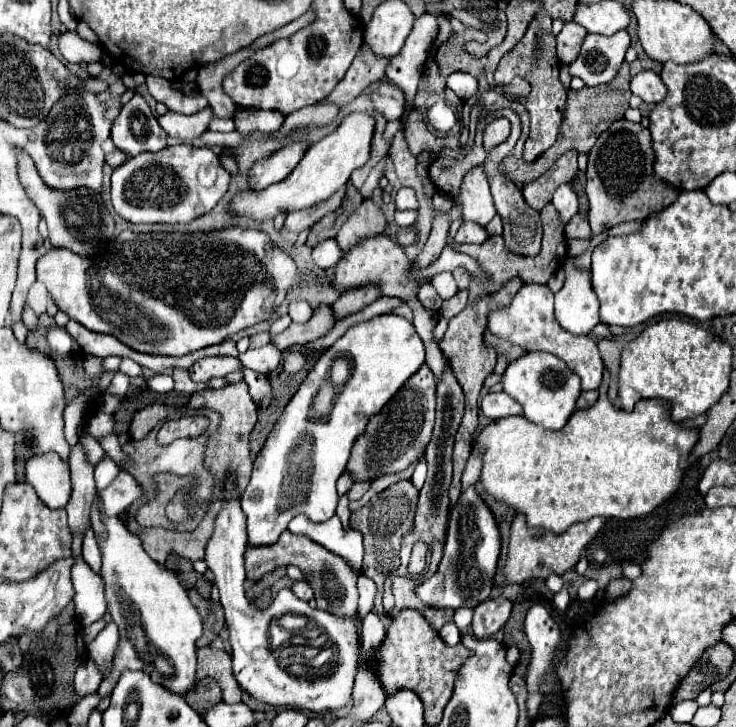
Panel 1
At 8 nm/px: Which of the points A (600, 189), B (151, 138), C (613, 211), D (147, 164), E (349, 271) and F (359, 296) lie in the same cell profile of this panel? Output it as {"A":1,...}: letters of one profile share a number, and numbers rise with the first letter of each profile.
{"A":1,"B":2,"C":1,"D":3,"E":4,"F":5}

